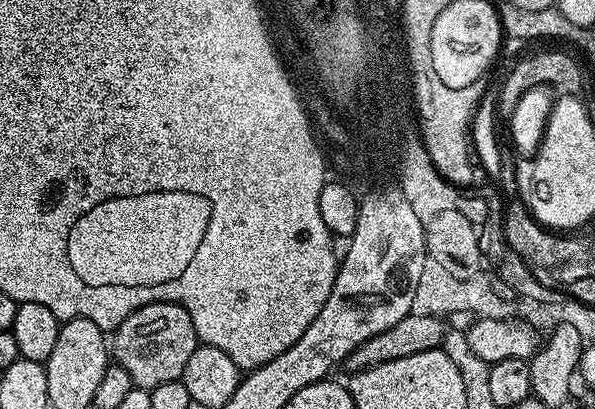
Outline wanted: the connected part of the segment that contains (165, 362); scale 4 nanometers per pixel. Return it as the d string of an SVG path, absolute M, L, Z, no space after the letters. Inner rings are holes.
M155 301L134 311L116 328L114 361L130 371L133 386L150 391L162 383L181 380L197 344L194 323L188 312L172 301Z

